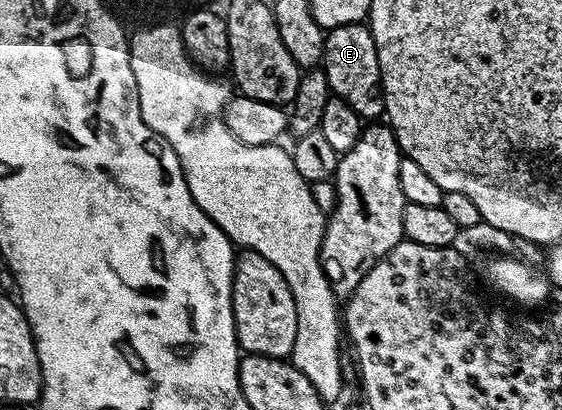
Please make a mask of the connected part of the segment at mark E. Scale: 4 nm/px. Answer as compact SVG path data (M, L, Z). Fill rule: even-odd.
M343 24L325 36L323 69L332 97L341 98L363 120L377 120L385 113L385 96L381 92L381 69L373 33L368 25Z

